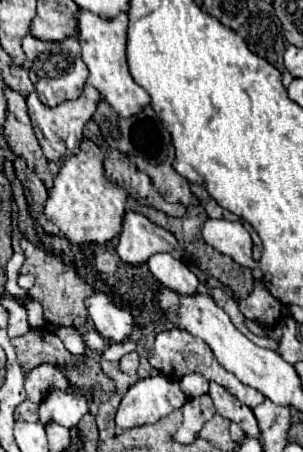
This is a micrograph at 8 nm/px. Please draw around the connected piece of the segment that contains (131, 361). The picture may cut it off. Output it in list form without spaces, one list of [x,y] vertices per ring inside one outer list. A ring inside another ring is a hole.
[[[131,351],[127,355],[121,357],[121,371],[129,373],[129,375],[135,375],[137,373],[137,367],[139,367],[139,353],[137,351]]]

